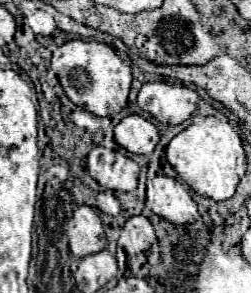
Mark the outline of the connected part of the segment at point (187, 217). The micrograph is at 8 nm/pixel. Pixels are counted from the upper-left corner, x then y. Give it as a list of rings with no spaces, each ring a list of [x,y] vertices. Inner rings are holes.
[[[157,175],[155,179],[151,179],[147,183],[147,203],[145,203],[145,207],[151,209],[155,215],[163,217],[165,221],[173,223],[173,225],[187,225],[187,223],[195,223],[199,219],[197,203],[191,199],[189,189],[183,183],[179,183],[177,179],[167,177],[167,175]]]

